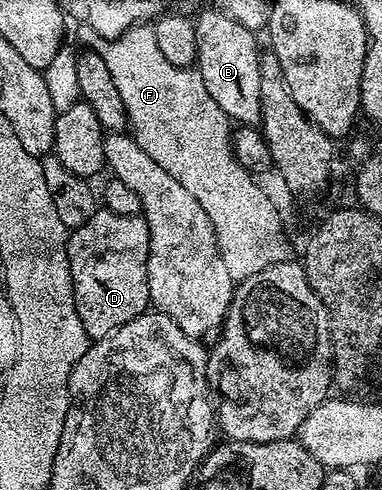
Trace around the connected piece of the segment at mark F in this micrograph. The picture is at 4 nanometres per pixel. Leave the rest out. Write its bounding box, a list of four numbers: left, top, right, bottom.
[98,26,289,282]

